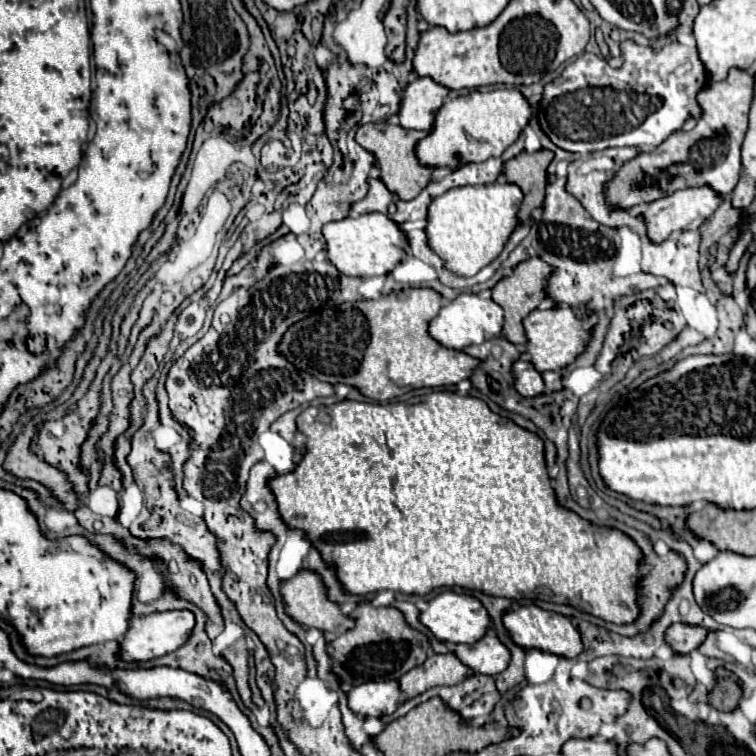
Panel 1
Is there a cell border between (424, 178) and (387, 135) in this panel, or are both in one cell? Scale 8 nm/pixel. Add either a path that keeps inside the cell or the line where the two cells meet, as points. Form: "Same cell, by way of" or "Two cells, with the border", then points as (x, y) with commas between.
Same cell, by way of (399, 159)

